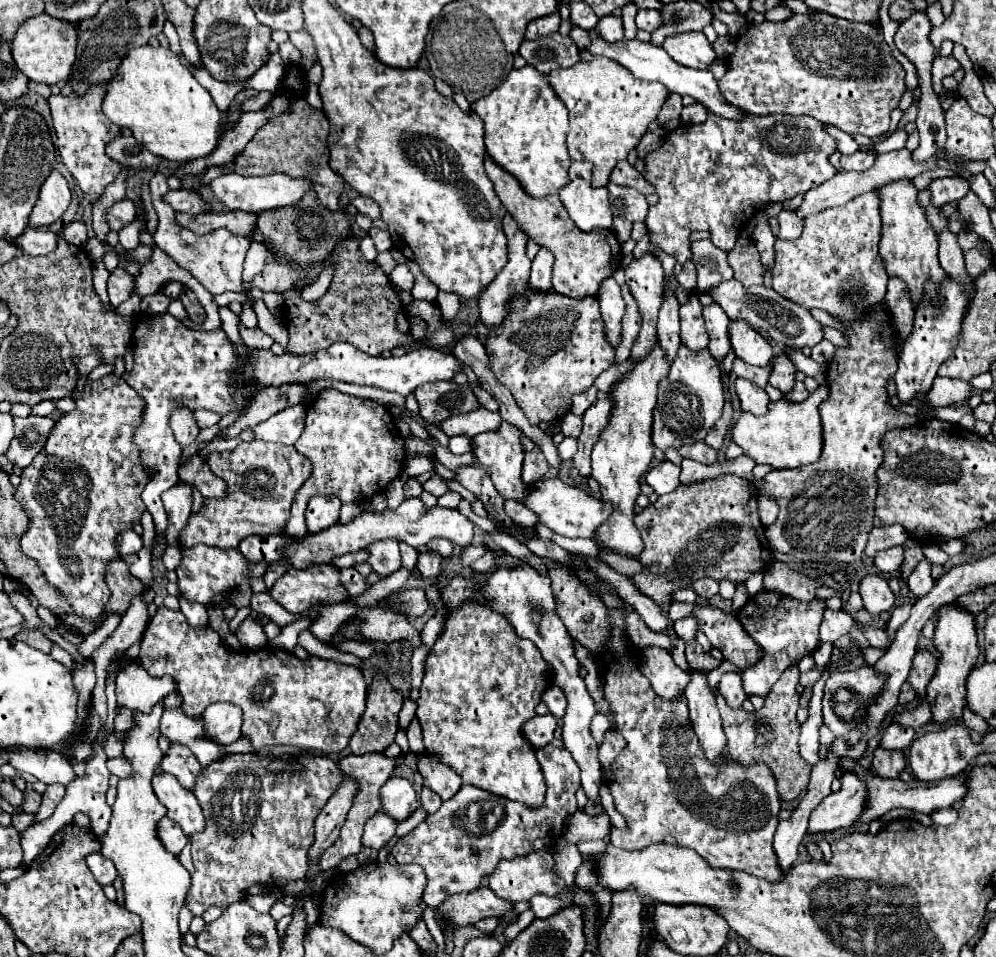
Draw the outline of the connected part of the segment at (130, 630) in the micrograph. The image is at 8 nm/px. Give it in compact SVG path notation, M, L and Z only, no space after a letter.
M137 597L137 601L133 601L133 605L129 607L129 613L125 613L119 627L113 631L113 635L93 653L93 659L97 665L97 685L93 689L93 705L97 713L101 715L101 723L105 723L105 717L107 717L105 667L109 665L109 661L113 659L117 651L129 649L141 637L141 633L145 631L145 625L147 625L147 607L141 601L141 597Z

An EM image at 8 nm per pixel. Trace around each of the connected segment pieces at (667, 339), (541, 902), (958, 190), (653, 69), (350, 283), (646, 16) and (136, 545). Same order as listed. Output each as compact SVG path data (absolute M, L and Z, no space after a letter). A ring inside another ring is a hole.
M665 285L665 305L661 307L659 323L657 323L657 341L661 349L665 351L667 363L673 363L673 357L677 355L677 349L681 345L679 341L679 303L667 285Z
M535 895L533 899L529 899L529 909L535 913L535 917L549 917L555 911L559 911L565 905L571 905L573 897L565 897L565 899L555 899L555 897L547 897L547 895Z
M945 177L945 179L935 179L929 185L931 191L931 205L941 207L945 203L959 201L967 195L969 183L961 177Z
M589 29L587 31L591 41L589 41L589 47L587 51L595 53L595 55L603 55L603 57L609 57L617 63L621 63L623 67L627 67L637 79L643 79L643 81L659 81L663 83L671 93L679 93L679 95L691 95L695 101L703 103L709 111L721 115L721 117L727 117L727 119L741 119L741 109L729 105L719 89L717 89L717 81L713 77L711 71L697 71L697 69L689 69L689 67L683 67L679 63L675 63L669 53L663 49L663 47L655 47L655 45L649 45L649 43L641 43L637 39L633 41L615 41L615 43L609 43L605 41L595 29Z
M359 237L343 241L341 245L337 245L329 261L325 261L321 267L313 267L307 271L289 269L289 265L281 265L279 261L267 259L265 269L259 275L255 275L251 283L245 283L245 287L247 289L259 287L263 291L285 293L289 353L305 355L327 349L333 343L351 343L353 347L365 351L367 355L381 355L381 351L393 349L397 345L413 345L407 313L403 311L403 305L389 283L389 277L375 263L363 261L359 253ZM329 263L337 265L329 291L317 301L299 299L299 293L293 291L293 283L297 281L313 283L321 273L321 269Z
M639 9L637 11L637 29L651 33L657 25L661 25L661 15L655 9Z
M127 529L127 531L123 531L115 537L115 545L117 545L117 553L121 557L125 557L125 555L131 555L131 553L137 553L143 547L143 539L135 531Z

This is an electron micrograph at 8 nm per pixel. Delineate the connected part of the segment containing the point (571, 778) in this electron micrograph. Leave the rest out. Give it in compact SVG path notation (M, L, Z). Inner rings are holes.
M557 737L549 745L536 749L539 764L543 769L547 791L545 801L541 807L527 807L525 803L511 801L493 793L487 793L473 785L463 785L453 797L453 801L445 801L441 809L433 815L427 815L423 823L419 823L411 833L397 839L391 847L391 855L397 863L411 863L411 855L417 855L417 863L423 865L427 873L427 889L425 889L425 903L437 907L447 895L453 893L469 893L485 885L485 875L489 875L497 861L513 859L521 855L529 855L543 847L553 847L553 843L561 837L565 819L577 811L575 793L581 787L579 781L579 765L573 761L571 753L565 749L563 741ZM493 801L503 803L505 819L487 833L487 835L473 835L459 825L459 811L465 811L471 803Z

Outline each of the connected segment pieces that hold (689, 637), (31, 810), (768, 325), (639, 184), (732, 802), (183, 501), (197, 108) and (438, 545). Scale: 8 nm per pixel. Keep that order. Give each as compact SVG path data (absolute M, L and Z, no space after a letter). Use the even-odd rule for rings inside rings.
M693 613L691 615L687 615L685 619L679 619L675 625L673 625L673 629L675 629L675 635L679 637L679 639L683 639L685 643L689 643L689 641L693 641L695 639L695 633L697 633L697 617L693 617Z
M27 787L25 789L25 801L23 801L23 811L29 813L29 815L35 815L37 809L41 805L41 795L33 789L33 787Z
M729 279L729 281L721 281L719 285L711 287L707 291L707 295L723 307L723 311L729 315L731 321L741 319L741 321L749 323L753 329L767 333L777 343L803 349L803 347L815 347L823 339L821 323L817 323L807 309L801 309L799 305L793 305L793 301L781 297L777 291L773 291L769 287L763 287L763 285L743 287L739 281Z
M619 161L617 163L617 169L613 169L613 173L611 173L611 181L615 185L637 189L643 195L649 195L649 193L655 191L653 185L635 167L631 167L627 161Z
M609 609L609 617L613 617L613 633L617 633L617 637L613 637L613 645L609 645L609 653L605 653L603 657L605 695L611 701L613 720L597 713L590 725L591 734L599 744L613 722L616 723L616 730L621 731L627 741L625 751L615 759L607 779L615 807L627 821L625 831L611 831L611 843L619 849L643 849L653 843L661 843L665 835L673 835L677 839L677 845L695 849L715 869L739 869L771 883L783 881L785 873L779 869L773 849L773 835L779 825L777 813L781 809L781 799L777 795L773 775L763 765L743 767L729 759L729 765L725 765L725 769L713 769L713 765L705 761L697 735L689 725L685 699L681 699L679 703L665 701L653 691L649 681L637 669L635 651L623 635L625 623L621 615L621 611Z
M177 483L173 489L163 493L163 505L169 515L169 529L167 529L167 543L177 545L177 537L181 527L191 515L193 509L193 489L185 483Z
M151 45L127 53L109 83L103 113L113 123L131 129L135 139L151 153L179 163L213 153L221 137L221 125L229 119L227 111L215 105L211 93L197 83L171 49Z
M433 539L433 541L429 541L427 547L429 547L431 551L437 551L441 557L451 555L451 551L453 551L453 543L451 543L449 539Z

